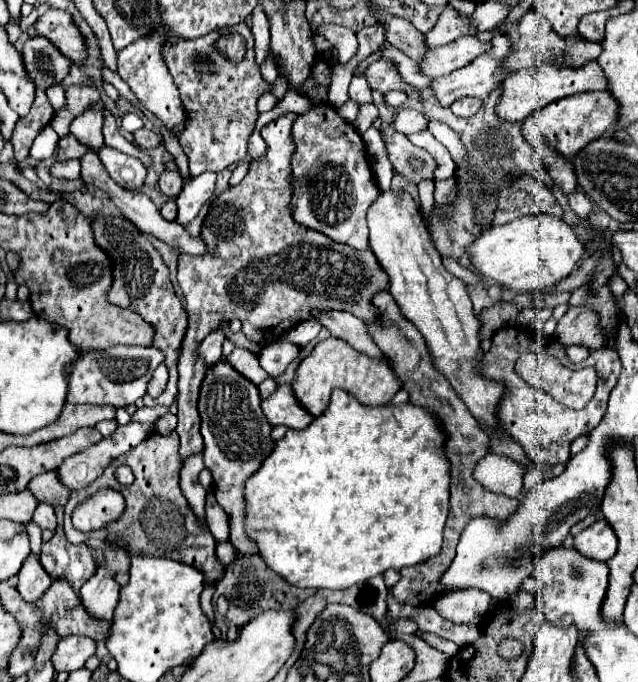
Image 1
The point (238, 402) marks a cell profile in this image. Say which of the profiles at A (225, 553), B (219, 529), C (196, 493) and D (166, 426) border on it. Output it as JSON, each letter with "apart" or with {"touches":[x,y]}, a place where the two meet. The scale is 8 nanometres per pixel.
{"A":{"touches":[233,544]},"B":{"touches":[223,510]},"C":{"touches":[203,459]},"D":"apart"}

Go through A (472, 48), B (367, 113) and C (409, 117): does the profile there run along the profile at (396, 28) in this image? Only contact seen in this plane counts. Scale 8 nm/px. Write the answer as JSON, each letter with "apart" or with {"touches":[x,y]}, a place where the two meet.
{"A":{"touches":[424,56]},"B":"apart","C":"apart"}

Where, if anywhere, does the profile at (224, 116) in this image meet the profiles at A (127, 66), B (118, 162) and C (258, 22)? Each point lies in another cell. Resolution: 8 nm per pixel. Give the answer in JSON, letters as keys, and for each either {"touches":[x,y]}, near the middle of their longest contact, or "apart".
{"A":{"touches":[172,78]},"B":"apart","C":{"touches":[254,48]}}

